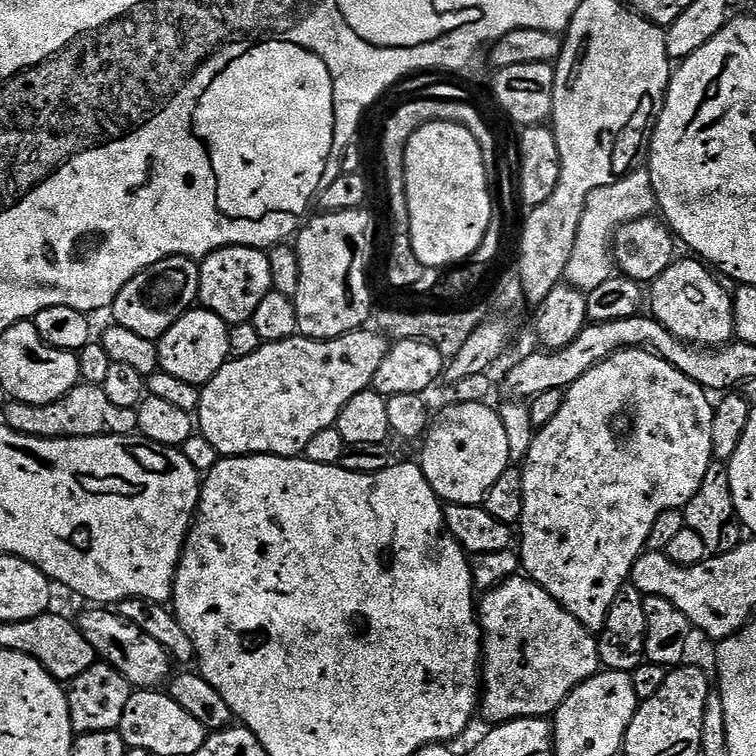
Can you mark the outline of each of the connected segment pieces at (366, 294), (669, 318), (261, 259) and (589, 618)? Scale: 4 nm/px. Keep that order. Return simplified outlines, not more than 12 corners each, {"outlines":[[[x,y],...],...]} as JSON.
{"outlines":[[[368,210],[321,211],[294,240],[299,335],[373,319]],[[699,259],[651,281],[651,315],[680,340],[723,346],[733,297]],[[232,244],[203,257],[199,303],[249,323],[273,291],[268,252]],[[647,348],[578,378],[523,465],[523,571],[598,634],[714,462]]]}

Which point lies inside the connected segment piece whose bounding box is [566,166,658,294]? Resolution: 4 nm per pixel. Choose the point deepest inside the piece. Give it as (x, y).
(610, 208)

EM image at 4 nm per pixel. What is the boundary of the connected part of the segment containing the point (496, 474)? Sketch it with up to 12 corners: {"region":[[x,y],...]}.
{"region":[[487,403],[448,404],[418,463],[448,504],[483,505],[510,466]]}

